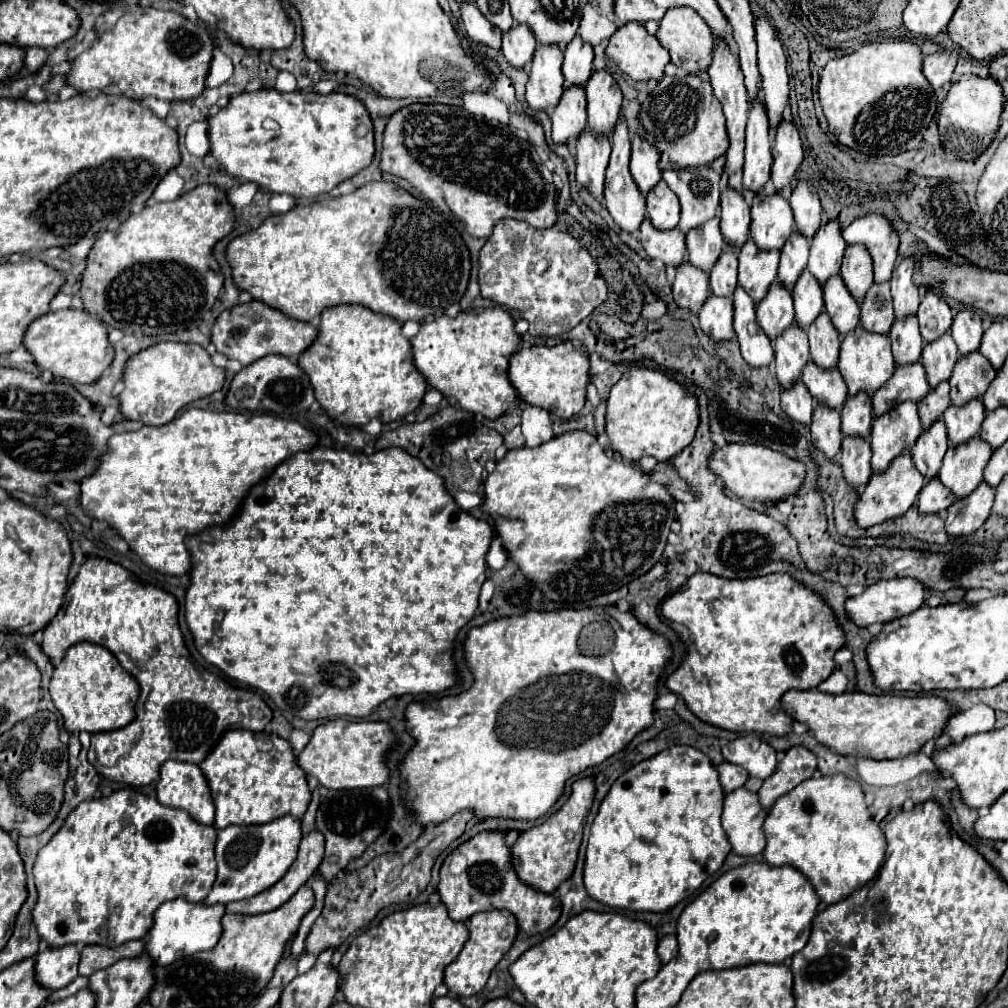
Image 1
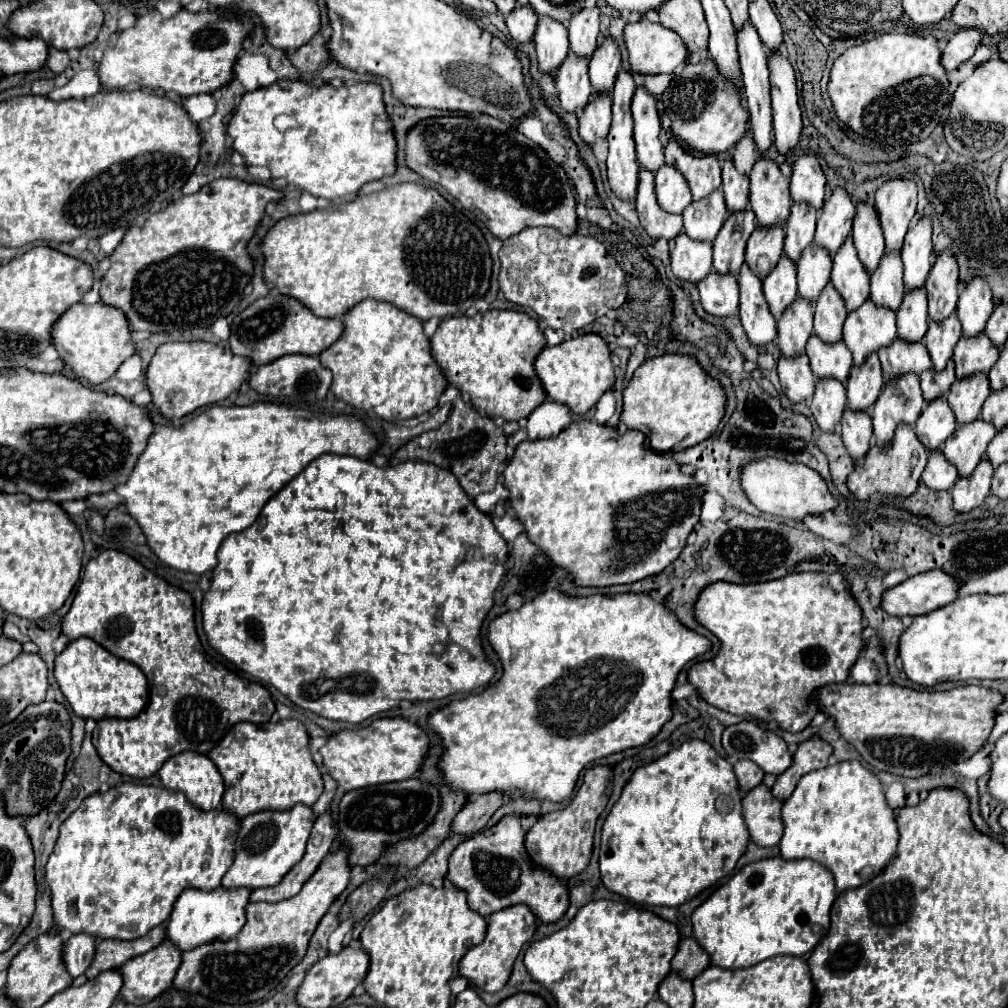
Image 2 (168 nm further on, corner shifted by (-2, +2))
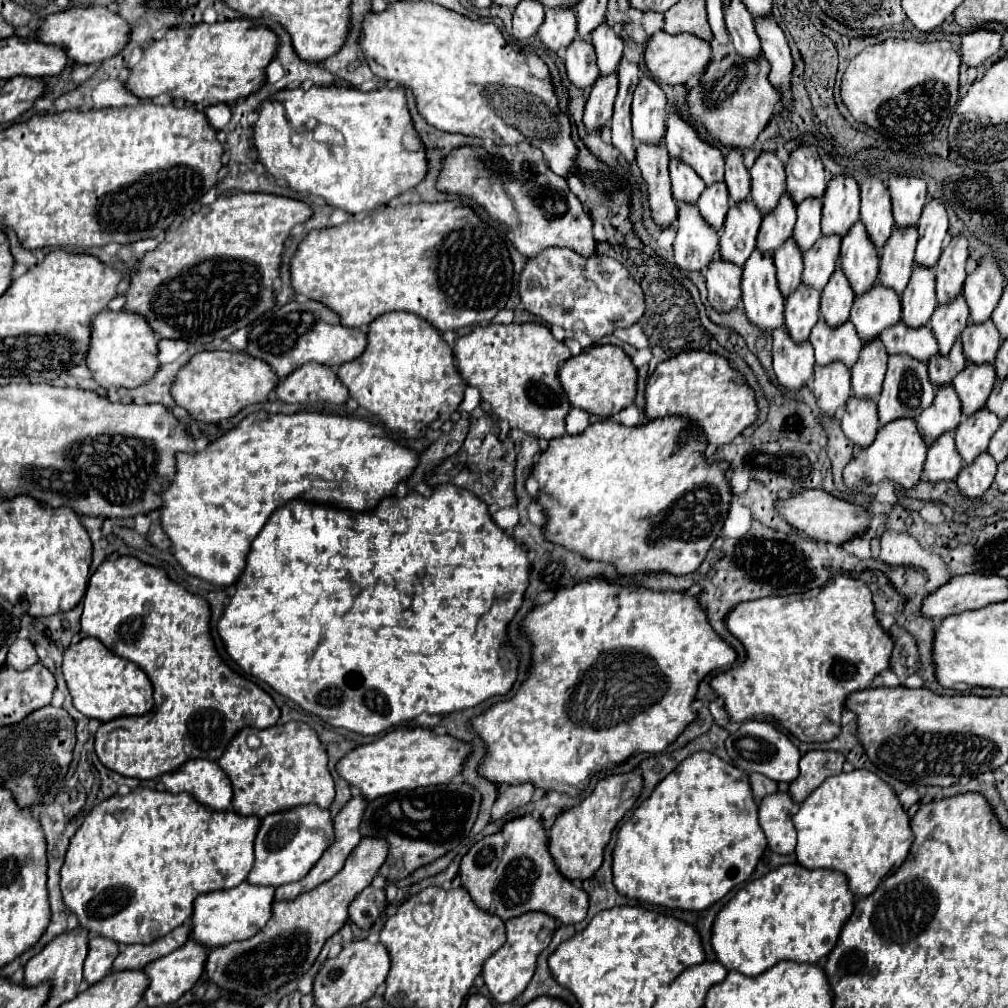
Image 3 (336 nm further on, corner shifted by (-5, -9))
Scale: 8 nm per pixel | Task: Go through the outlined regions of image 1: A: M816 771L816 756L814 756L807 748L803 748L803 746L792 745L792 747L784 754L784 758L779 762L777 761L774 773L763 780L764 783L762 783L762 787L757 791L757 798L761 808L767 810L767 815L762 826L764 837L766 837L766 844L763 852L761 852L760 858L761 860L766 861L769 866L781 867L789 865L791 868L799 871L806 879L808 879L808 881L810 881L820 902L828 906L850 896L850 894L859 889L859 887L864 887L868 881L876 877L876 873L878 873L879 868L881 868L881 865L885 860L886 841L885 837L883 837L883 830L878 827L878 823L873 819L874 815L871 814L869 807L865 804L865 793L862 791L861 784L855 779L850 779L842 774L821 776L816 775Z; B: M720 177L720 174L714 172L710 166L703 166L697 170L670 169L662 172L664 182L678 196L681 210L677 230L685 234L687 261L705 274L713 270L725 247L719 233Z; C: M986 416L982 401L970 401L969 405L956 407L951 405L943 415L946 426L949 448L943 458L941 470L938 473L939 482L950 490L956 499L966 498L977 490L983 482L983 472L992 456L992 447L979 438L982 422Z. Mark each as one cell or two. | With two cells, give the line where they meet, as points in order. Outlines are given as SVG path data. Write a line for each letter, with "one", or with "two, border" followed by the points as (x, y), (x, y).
A: two, border (816, 775), (807, 777), (790, 791), (784, 793), (768, 811)
B: two, border (717, 216), (701, 225), (685, 235)
C: two, border (978, 437), (965, 444), (949, 445)

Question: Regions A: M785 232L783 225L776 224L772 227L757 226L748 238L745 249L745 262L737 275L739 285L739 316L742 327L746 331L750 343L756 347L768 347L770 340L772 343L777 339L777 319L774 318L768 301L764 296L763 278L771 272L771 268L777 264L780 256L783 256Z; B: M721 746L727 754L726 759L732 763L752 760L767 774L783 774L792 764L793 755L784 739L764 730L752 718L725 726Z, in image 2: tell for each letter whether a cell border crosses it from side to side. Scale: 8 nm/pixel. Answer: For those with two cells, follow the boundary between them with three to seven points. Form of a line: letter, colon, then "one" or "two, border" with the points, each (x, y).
A: two, border (745, 260), (749, 267), (762, 279)
B: one

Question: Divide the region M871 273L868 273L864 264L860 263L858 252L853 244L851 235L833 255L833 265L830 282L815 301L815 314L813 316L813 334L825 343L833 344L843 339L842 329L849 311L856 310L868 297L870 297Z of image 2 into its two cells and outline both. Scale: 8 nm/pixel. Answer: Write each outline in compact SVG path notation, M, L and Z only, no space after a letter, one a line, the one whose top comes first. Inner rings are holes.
M851 235L833 255L830 283L844 297L847 311L856 310L870 297L871 273L860 263Z
M828 283L815 301L813 334L825 343L833 344L843 339L842 329L849 314L844 297L832 283Z

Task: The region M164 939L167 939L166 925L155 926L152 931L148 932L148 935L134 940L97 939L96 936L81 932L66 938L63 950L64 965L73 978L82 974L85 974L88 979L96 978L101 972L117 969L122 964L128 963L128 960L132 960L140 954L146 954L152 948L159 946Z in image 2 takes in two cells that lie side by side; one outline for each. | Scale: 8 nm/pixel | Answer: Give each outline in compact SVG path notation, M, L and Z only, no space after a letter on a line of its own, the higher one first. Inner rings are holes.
M166 925L155 926L148 935L139 939L99 939L96 955L93 956L93 962L87 968L85 976L88 979L96 978L101 972L117 969L122 964L128 963L128 960L156 948L164 939L167 939Z
M81 932L68 936L63 950L64 965L68 973L77 978L87 972L87 968L93 962L93 956L96 955L96 947L99 939L96 936Z

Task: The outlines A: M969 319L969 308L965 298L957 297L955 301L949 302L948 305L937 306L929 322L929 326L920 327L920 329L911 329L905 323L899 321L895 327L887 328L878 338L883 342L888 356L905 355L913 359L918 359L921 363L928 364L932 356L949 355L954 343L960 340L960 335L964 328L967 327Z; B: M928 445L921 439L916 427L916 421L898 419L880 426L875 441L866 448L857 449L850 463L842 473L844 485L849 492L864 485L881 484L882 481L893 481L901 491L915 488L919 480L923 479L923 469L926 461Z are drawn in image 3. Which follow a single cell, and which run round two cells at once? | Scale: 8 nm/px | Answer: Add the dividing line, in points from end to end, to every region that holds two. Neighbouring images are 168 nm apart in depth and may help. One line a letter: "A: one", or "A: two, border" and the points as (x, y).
A: two, border (929, 325), (937, 343), (938, 353)
B: one

